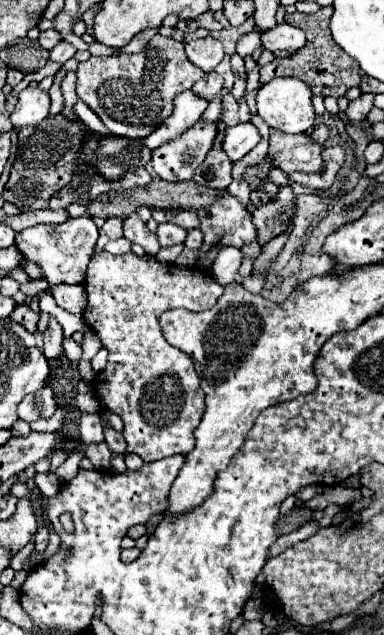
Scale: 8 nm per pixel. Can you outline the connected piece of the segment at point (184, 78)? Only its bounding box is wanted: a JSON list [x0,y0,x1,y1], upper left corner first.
[77,35,205,139]

